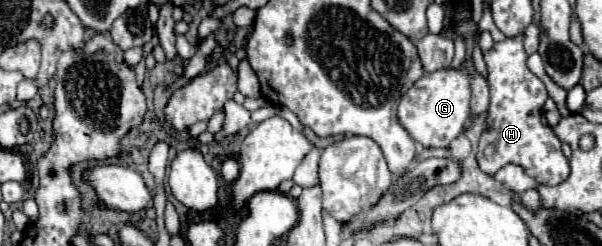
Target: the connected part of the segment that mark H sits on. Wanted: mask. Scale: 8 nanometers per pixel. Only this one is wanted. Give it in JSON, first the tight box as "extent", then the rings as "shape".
{"extent":[478,34,570,186],"shape":[[[524,34],[496,42],[484,52],[488,68],[490,104],[486,112],[486,128],[480,136],[478,164],[482,172],[494,176],[504,164],[518,164],[528,176],[544,186],[556,186],[570,174],[570,160],[562,154],[562,142],[554,136],[550,126],[542,122],[542,108],[548,92],[538,76],[526,66],[528,54],[524,52]]]}

